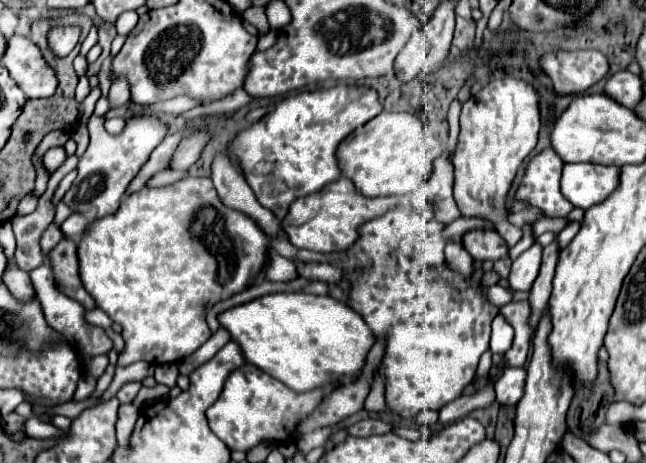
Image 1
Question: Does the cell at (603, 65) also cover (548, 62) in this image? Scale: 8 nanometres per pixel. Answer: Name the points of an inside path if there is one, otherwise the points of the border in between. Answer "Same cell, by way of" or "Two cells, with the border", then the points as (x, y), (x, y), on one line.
Same cell, by way of (594, 68), (560, 78)

